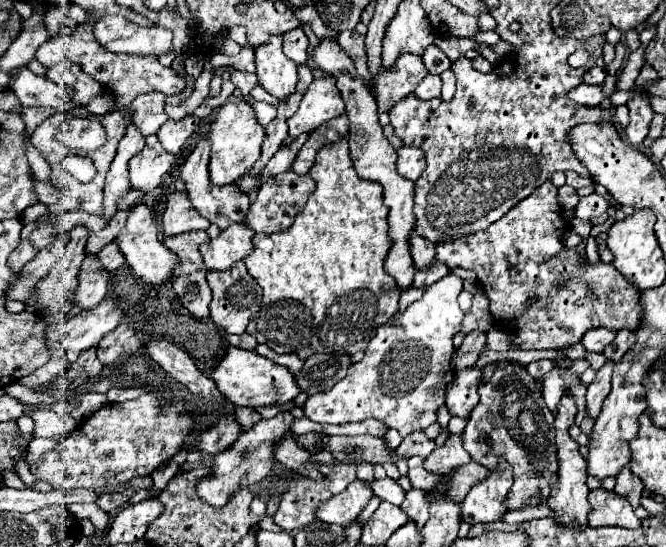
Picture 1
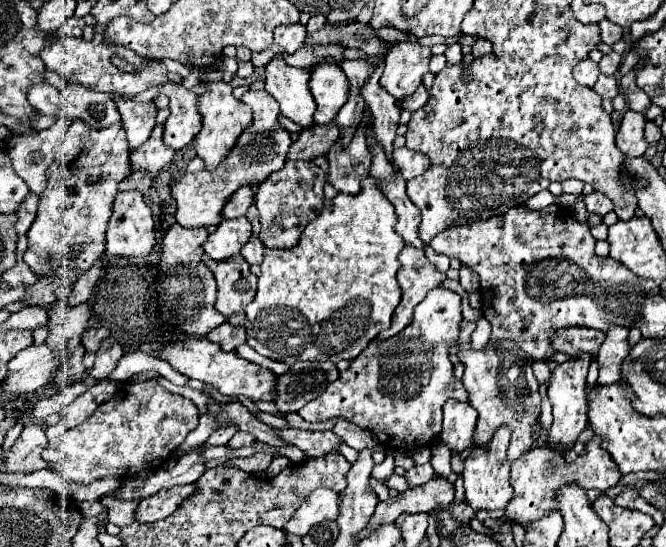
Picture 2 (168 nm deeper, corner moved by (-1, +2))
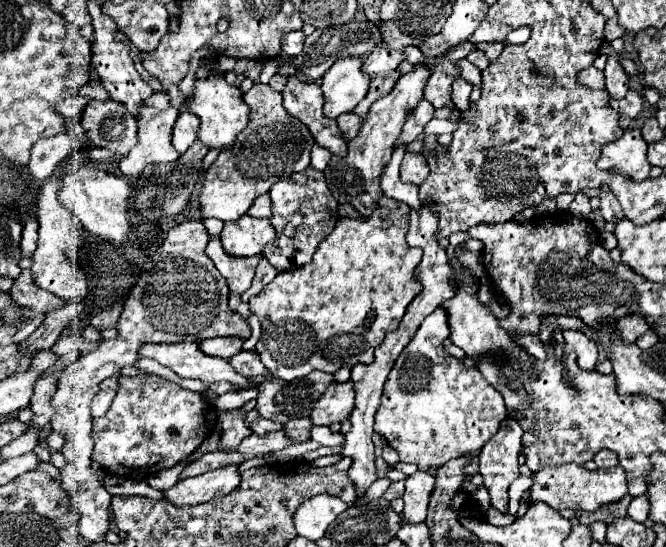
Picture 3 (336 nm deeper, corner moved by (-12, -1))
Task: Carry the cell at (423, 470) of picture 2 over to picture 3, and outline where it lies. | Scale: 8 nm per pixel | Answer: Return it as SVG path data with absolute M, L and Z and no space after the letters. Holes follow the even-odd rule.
M416 472L416 474L406 478L406 494L404 494L402 516L410 524L424 522L432 484L434 484L434 480L432 480L432 474L428 474L428 472Z

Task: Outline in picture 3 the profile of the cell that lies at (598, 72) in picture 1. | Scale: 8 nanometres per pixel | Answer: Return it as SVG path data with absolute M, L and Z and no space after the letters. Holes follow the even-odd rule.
M588 66L578 74L578 82L588 88L604 88L604 74L594 66Z

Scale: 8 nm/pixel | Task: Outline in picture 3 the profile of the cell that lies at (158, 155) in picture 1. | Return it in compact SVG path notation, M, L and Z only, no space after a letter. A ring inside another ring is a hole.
M146 108L138 114L138 144L118 164L118 170L124 178L136 180L142 176L148 164L172 162L180 156L170 144L172 126L176 118L176 108Z

